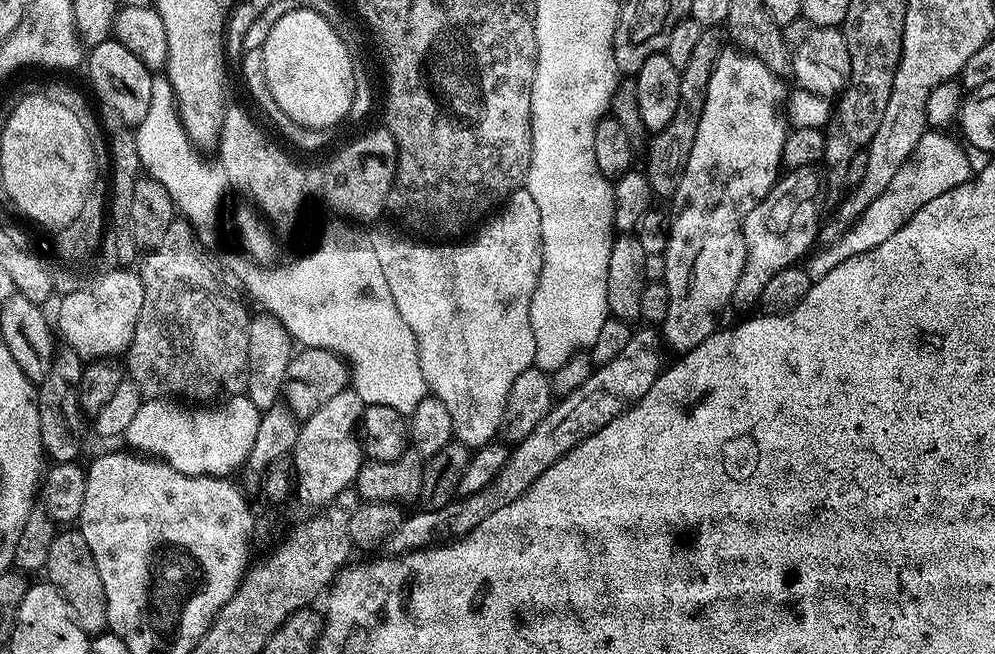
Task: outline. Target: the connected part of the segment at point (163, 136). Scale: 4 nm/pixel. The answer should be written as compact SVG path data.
M153 75L149 112L135 127L134 136L141 171L162 182L166 194L170 194L176 204L177 213L192 225L197 241L205 249L214 247L220 240L220 203L224 200L223 192L230 188L228 177L223 168L200 157L203 155L186 134L167 75Z

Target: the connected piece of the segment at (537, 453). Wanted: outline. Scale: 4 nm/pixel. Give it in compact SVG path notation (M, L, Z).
M644 326L641 329L641 332L633 331L630 342L626 342L622 351L616 357L610 358L610 362L599 365L592 376L586 378L586 382L582 382L578 390L574 390L574 394L557 399L553 403L546 418L542 418L542 422L538 422L538 426L534 426L534 430L530 430L526 438L514 445L502 470L498 470L496 477L486 486L482 486L482 490L451 500L449 504L442 506L442 510L416 510L413 516L405 515L400 529L392 536L391 547L396 547L393 548L396 550L419 550L429 546L440 546L453 538L466 535L470 530L474 530L474 526L486 522L490 514L502 510L502 506L510 506L514 498L522 498L522 494L530 490L538 474L554 466L554 462L558 462L562 454L578 446L590 434L602 430L606 422L618 418L627 408L634 407L648 393L650 386L654 386L657 376L662 371L661 337L657 333L655 336L651 327Z

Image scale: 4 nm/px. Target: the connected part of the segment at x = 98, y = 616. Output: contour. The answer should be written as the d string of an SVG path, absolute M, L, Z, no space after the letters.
M79 530L57 531L54 542L50 542L47 572L47 583L60 591L62 598L68 604L68 609L76 619L77 626L83 632L99 634L108 628L106 594L102 586L102 578L98 578L98 566L94 562L94 554L90 554L90 546L86 546L86 538L82 538Z

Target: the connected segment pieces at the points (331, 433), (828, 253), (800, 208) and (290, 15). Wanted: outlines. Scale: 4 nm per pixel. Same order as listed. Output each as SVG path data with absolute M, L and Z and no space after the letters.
M345 390L334 394L330 402L318 406L314 414L300 425L296 448L290 453L294 469L294 484L298 496L312 506L324 506L335 501L338 494L349 491L355 485L356 475L362 463L362 444L352 435L357 435L358 425L364 415L366 405L358 394Z
M933 128L924 132L910 158L902 164L898 173L894 174L882 194L862 212L843 236L825 245L824 249L820 252L818 250L805 261L804 269L811 281L821 280L830 270L846 262L848 258L872 250L874 246L880 246L895 230L900 229L921 205L972 178L974 167L972 168L967 152L948 135L950 134L945 131Z
M812 168L785 171L770 194L763 196L754 210L744 216L746 262L742 266L742 278L738 278L738 286L732 292L735 307L755 309L766 284L783 268L793 267L813 251L812 243L817 243L822 227L820 180L814 173Z
M297 6L282 14L282 18L274 22L263 35L264 83L267 85L267 95L272 96L273 102L284 111L285 118L293 120L291 123L301 128L332 130L340 125L350 110L355 82L351 56L334 26L315 7L312 9Z

